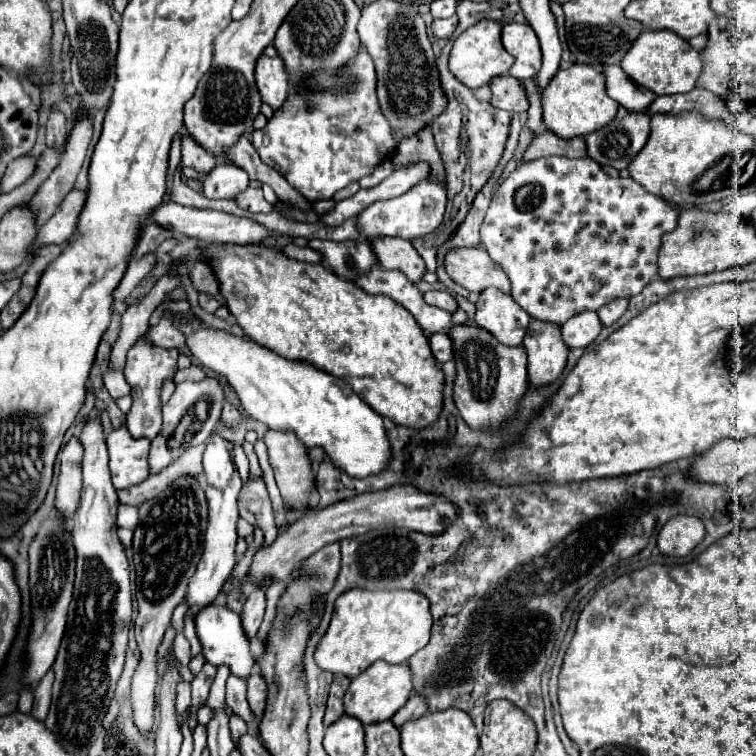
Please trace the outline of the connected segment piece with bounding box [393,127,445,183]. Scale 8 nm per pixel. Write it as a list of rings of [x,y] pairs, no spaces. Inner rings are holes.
[[[425,127],[425,131],[409,137],[399,145],[399,149],[393,153],[394,170],[400,169],[405,163],[418,163],[419,161],[429,161],[433,169],[433,181],[435,183],[445,183],[445,167],[441,161],[441,155],[435,147],[431,127]]]

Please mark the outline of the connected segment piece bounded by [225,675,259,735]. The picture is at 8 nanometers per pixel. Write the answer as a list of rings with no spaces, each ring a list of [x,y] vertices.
[[[229,675],[225,699],[227,699],[227,705],[233,709],[233,713],[239,715],[247,723],[247,727],[257,735],[259,723],[257,723],[255,715],[251,715],[251,709],[247,707],[247,683],[235,675]]]

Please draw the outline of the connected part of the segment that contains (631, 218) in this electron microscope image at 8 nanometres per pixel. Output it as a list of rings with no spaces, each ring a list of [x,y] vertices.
[[[551,155],[551,157],[523,163],[499,185],[499,189],[495,191],[491,199],[491,207],[487,209],[485,221],[481,225],[481,245],[487,249],[489,257],[497,265],[501,265],[503,271],[507,273],[511,281],[511,297],[515,299],[515,303],[519,303],[533,319],[563,325],[567,319],[571,319],[577,313],[599,311],[599,307],[603,307],[605,303],[611,303],[615,299],[629,299],[637,295],[649,281],[653,281],[657,277],[657,253],[661,247],[661,235],[671,231],[675,225],[677,225],[677,211],[671,205],[667,205],[665,199],[647,193],[637,181],[623,179],[623,177],[609,177],[589,157],[587,159],[567,159],[567,157]]]

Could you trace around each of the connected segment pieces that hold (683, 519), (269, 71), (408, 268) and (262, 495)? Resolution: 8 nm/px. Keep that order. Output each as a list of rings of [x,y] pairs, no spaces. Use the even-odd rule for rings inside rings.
[[[679,515],[667,521],[659,531],[657,547],[667,557],[687,557],[705,537],[705,527],[701,519]]]
[[[261,55],[255,67],[255,79],[261,93],[263,103],[267,103],[273,111],[279,111],[289,95],[289,77],[279,57],[265,57]]]
[[[375,239],[373,251],[383,269],[403,271],[403,275],[407,275],[411,283],[419,283],[427,271],[421,255],[405,239]]]
[[[263,479],[247,481],[239,493],[239,515],[249,521],[253,527],[261,527],[265,533],[265,545],[275,541],[277,529],[273,523],[271,501],[265,489]]]

